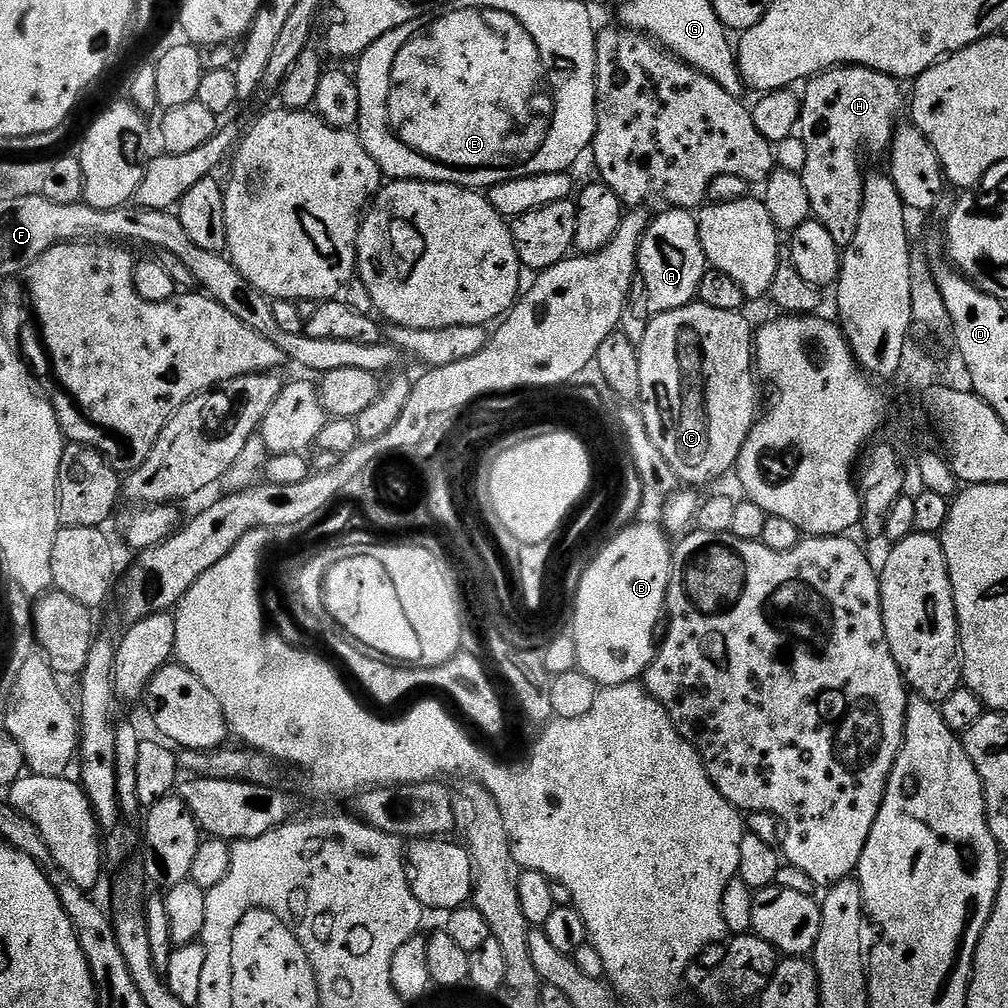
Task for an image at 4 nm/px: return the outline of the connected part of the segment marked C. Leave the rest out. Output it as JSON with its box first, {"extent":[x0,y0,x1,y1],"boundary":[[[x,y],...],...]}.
{"extent":[638,302,758,485],"boundary":[[[693,302],[682,306],[678,310],[655,313],[651,317],[652,321],[644,328],[644,337],[638,340],[638,351],[640,354],[638,378],[642,378],[638,407],[644,414],[646,430],[652,439],[652,447],[659,452],[661,461],[667,465],[673,477],[677,481],[685,480],[688,483],[685,485],[708,484],[711,480],[716,480],[719,476],[726,475],[727,472],[729,475],[735,469],[736,460],[740,457],[742,446],[746,442],[753,424],[758,419],[758,411],[756,412],[756,384],[758,385],[758,376],[754,371],[754,328],[748,325],[748,320],[744,315],[743,311],[714,310],[714,306]]]}

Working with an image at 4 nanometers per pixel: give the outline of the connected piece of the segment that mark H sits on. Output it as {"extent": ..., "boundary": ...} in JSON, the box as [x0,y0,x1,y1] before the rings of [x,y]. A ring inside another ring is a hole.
{"extent":[798,66,906,250],"boundary":[[[841,66],[830,68],[813,76],[803,85],[798,135],[806,146],[806,166],[803,170],[806,195],[810,198],[812,216],[834,237],[841,250],[854,242],[854,230],[858,230],[858,214],[862,214],[865,173],[860,172],[860,147],[887,149],[897,130],[900,111],[905,111],[906,96],[900,93],[901,81],[869,68]]]}

